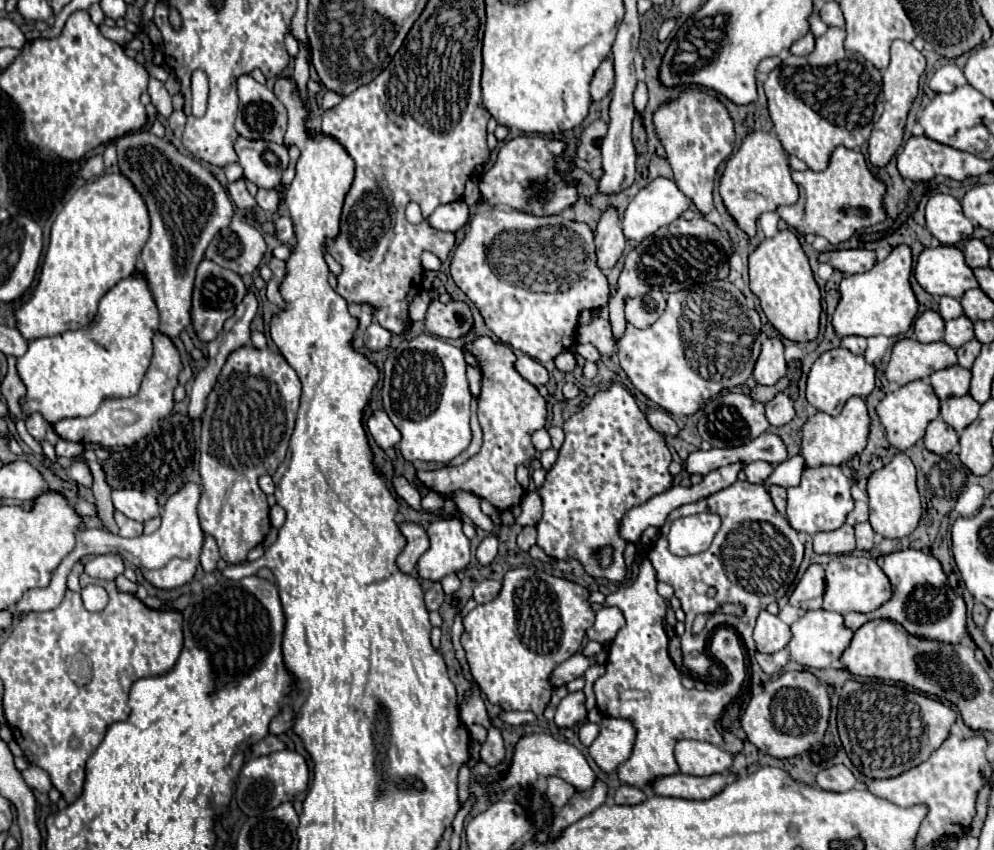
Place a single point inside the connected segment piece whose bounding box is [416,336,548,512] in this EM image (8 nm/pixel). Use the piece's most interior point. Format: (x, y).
(510, 409)

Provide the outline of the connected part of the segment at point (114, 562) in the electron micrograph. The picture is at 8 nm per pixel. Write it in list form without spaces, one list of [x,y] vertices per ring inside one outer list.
[[[118,554],[94,556],[84,562],[84,572],[98,580],[114,580],[124,572],[124,562]]]

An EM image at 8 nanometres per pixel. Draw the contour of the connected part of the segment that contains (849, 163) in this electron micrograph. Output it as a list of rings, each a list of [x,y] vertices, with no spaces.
[[[838,146],[828,162],[828,168],[822,172],[792,172],[792,180],[800,190],[800,200],[792,206],[778,206],[778,216],[800,234],[818,234],[828,238],[830,244],[840,244],[850,240],[850,236],[872,224],[878,224],[886,218],[882,210],[882,196],[886,192],[884,184],[878,182],[866,166],[866,160],[860,152]]]

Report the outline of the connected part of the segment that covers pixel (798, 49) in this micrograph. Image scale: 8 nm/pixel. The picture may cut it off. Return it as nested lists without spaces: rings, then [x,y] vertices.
[[[808,32],[806,36],[798,38],[792,46],[790,46],[790,52],[796,54],[796,56],[804,56],[804,54],[810,54],[814,50],[814,36]]]

